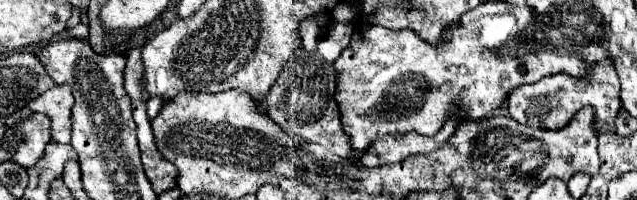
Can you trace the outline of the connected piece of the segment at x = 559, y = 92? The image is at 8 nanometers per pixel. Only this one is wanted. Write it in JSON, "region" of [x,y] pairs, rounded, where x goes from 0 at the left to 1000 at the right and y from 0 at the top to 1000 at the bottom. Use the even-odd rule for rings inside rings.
{"region":[[[950,305],[943,325],[937,325],[931,345],[931,365],[925,365],[922,395],[893,385],[890,365],[859,375],[837,425],[818,425],[818,445],[808,445],[796,495],[799,585],[805,585],[818,625],[862,645],[862,655],[884,645],[896,605],[896,585],[915,535],[934,545],[934,655],[937,665],[940,665],[947,605],[965,605],[975,555],[973,410],[964,335],[950,325]],[[830,555],[837,555],[837,575],[830,575]]]}

